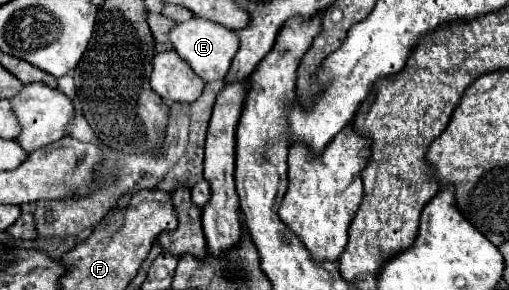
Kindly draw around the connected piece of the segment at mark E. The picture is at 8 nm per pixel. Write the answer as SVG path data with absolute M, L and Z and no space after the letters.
M193 17L185 23L175 23L175 27L171 27L171 31L169 31L169 41L171 41L173 49L179 53L179 57L185 59L191 65L191 69L195 71L195 75L199 75L205 83L219 81L227 75L229 63L235 57L237 47L239 47L235 31L231 31L219 23L201 19L201 17Z

